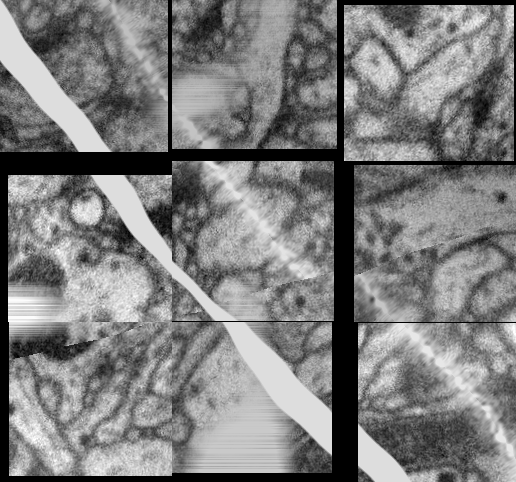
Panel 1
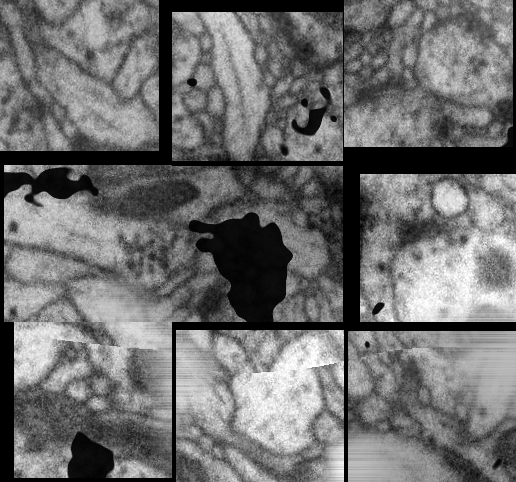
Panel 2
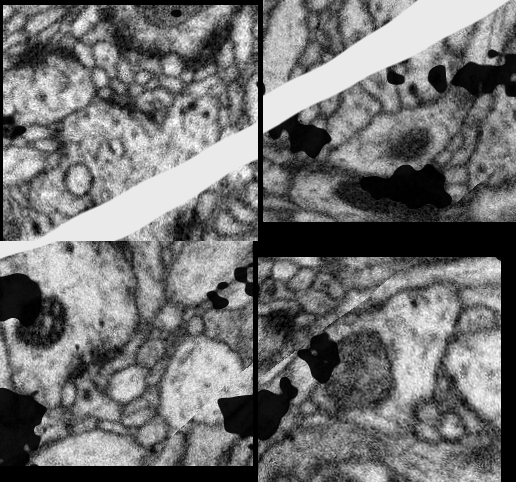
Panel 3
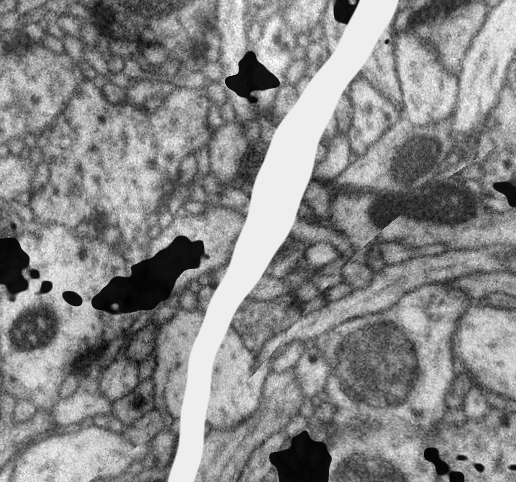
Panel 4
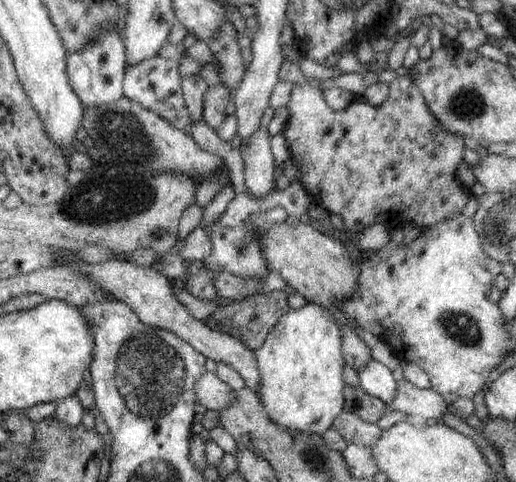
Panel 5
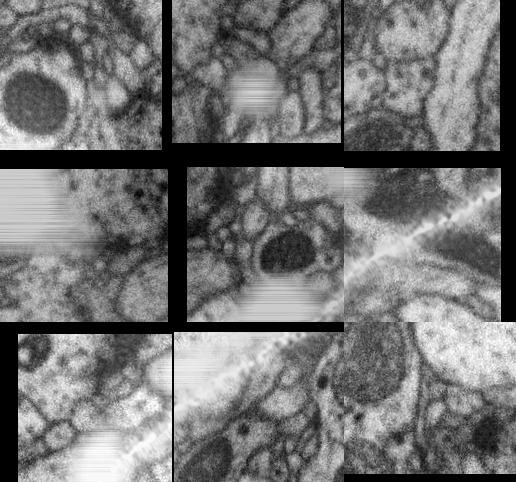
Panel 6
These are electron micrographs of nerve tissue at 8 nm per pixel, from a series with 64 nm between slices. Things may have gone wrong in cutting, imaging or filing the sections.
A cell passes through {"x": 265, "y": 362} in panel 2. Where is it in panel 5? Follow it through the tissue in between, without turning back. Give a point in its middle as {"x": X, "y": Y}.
{"x": 249, "y": 320}

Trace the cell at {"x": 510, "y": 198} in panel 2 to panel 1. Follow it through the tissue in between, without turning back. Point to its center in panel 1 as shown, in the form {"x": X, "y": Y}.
{"x": 12, "y": 188}

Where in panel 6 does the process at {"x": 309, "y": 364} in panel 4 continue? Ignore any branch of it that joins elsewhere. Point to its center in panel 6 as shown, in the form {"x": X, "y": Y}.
{"x": 279, "y": 404}

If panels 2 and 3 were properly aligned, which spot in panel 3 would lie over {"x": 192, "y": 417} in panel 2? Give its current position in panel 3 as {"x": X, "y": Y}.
{"x": 294, "y": 406}

